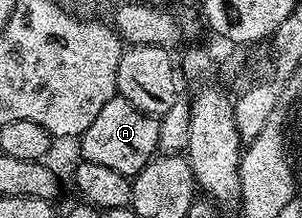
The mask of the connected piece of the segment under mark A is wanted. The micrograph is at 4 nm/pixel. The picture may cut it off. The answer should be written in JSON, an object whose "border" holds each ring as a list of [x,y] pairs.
{"border":[[[120,95],[113,96],[106,106],[86,126],[83,136],[79,137],[80,156],[90,162],[99,162],[110,170],[118,170],[118,174],[134,177],[142,171],[160,148],[160,121],[157,117],[148,116],[138,106],[126,102]]]}

